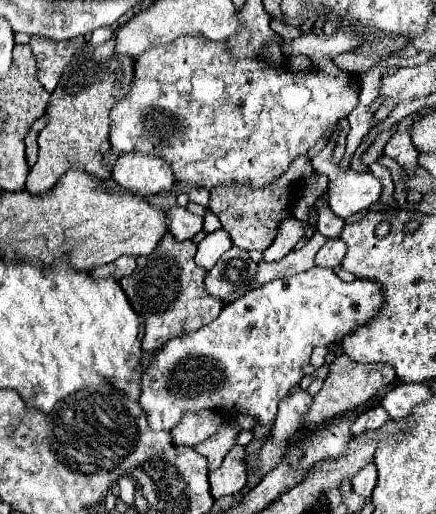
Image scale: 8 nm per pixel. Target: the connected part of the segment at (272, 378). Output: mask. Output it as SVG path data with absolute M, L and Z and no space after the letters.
M314 266L308 272L294 274L282 280L268 282L260 288L248 290L242 298L226 304L220 316L196 332L168 340L154 356L142 374L140 406L152 430L172 430L180 416L188 410L216 410L216 412L244 412L254 416L260 424L276 418L276 408L294 386L302 380L302 366L308 364L316 346L330 346L340 342L348 332L372 320L382 306L382 292L376 282L342 282L334 270Z

